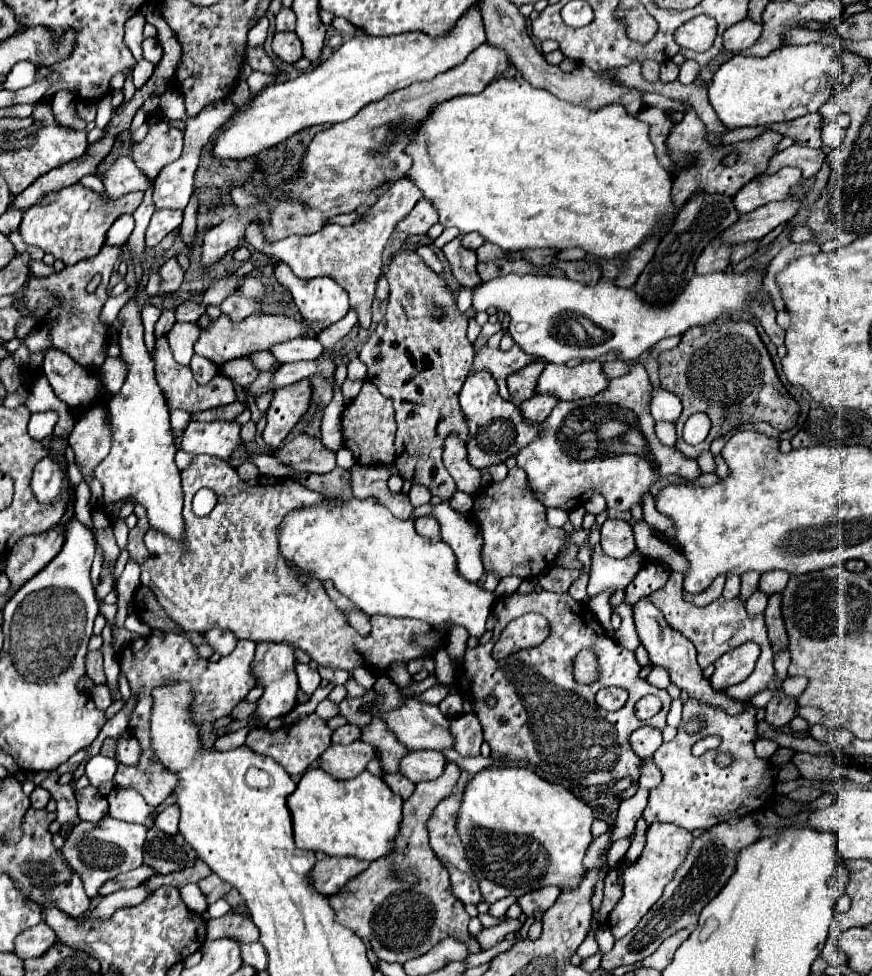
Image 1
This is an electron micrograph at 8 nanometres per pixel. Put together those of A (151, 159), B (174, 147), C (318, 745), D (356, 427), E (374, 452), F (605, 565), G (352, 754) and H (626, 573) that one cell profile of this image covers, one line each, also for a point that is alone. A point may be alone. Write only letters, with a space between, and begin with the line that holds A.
A B
C
D E
F H
G

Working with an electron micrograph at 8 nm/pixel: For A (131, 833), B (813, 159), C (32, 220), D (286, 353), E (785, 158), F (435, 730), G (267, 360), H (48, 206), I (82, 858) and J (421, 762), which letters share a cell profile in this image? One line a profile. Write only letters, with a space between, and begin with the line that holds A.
A I
B E
C H
D
F
G
J

